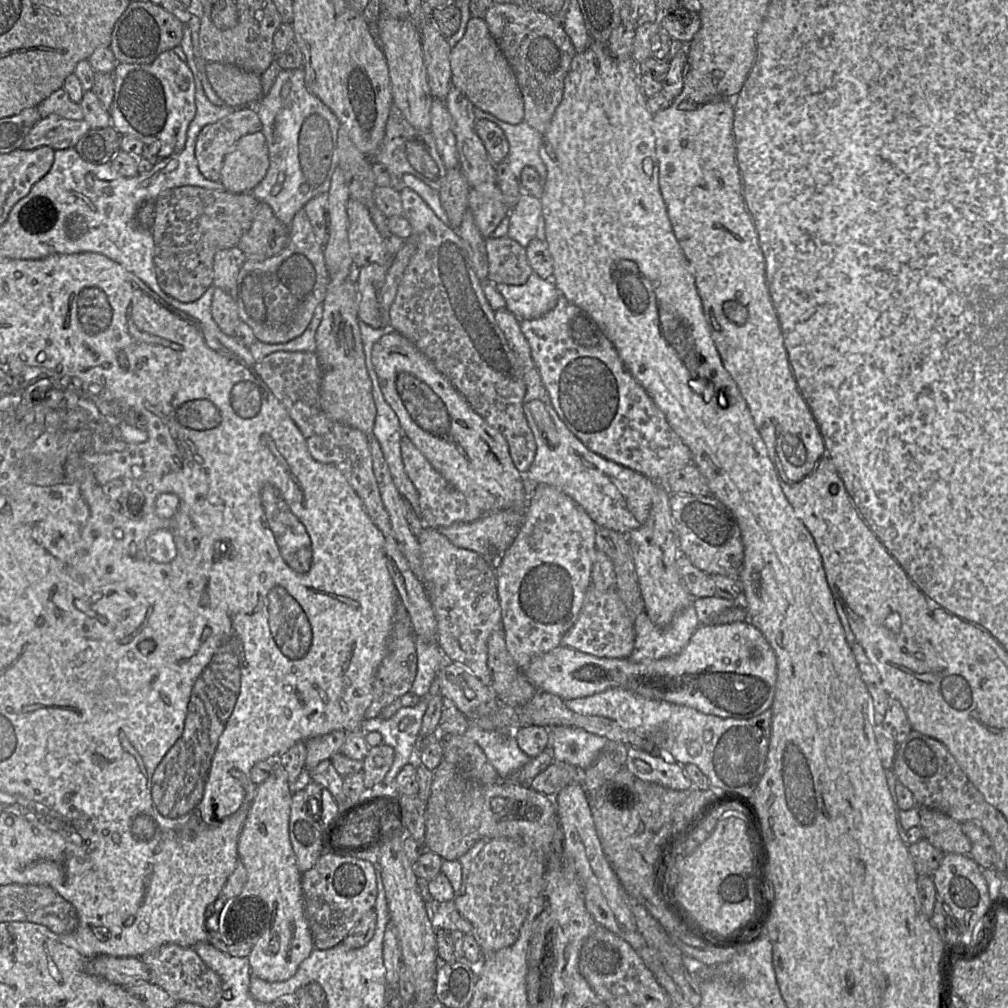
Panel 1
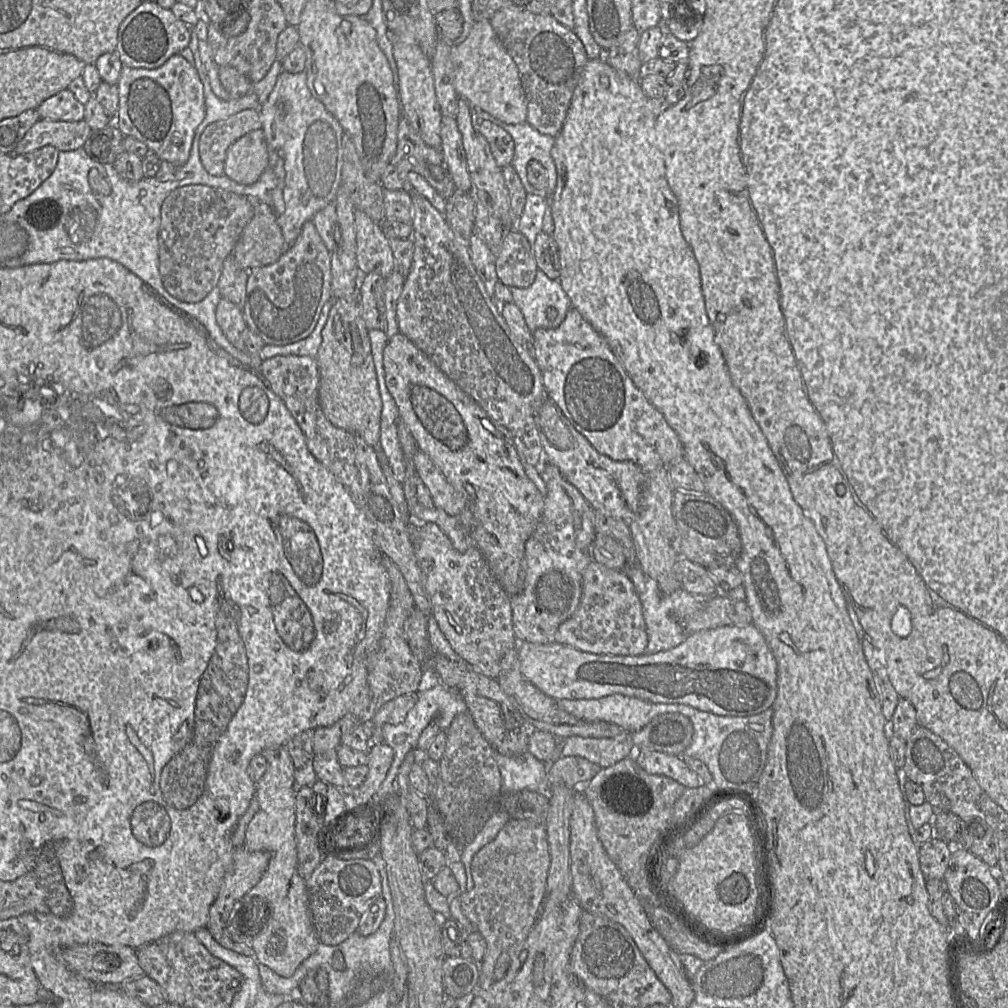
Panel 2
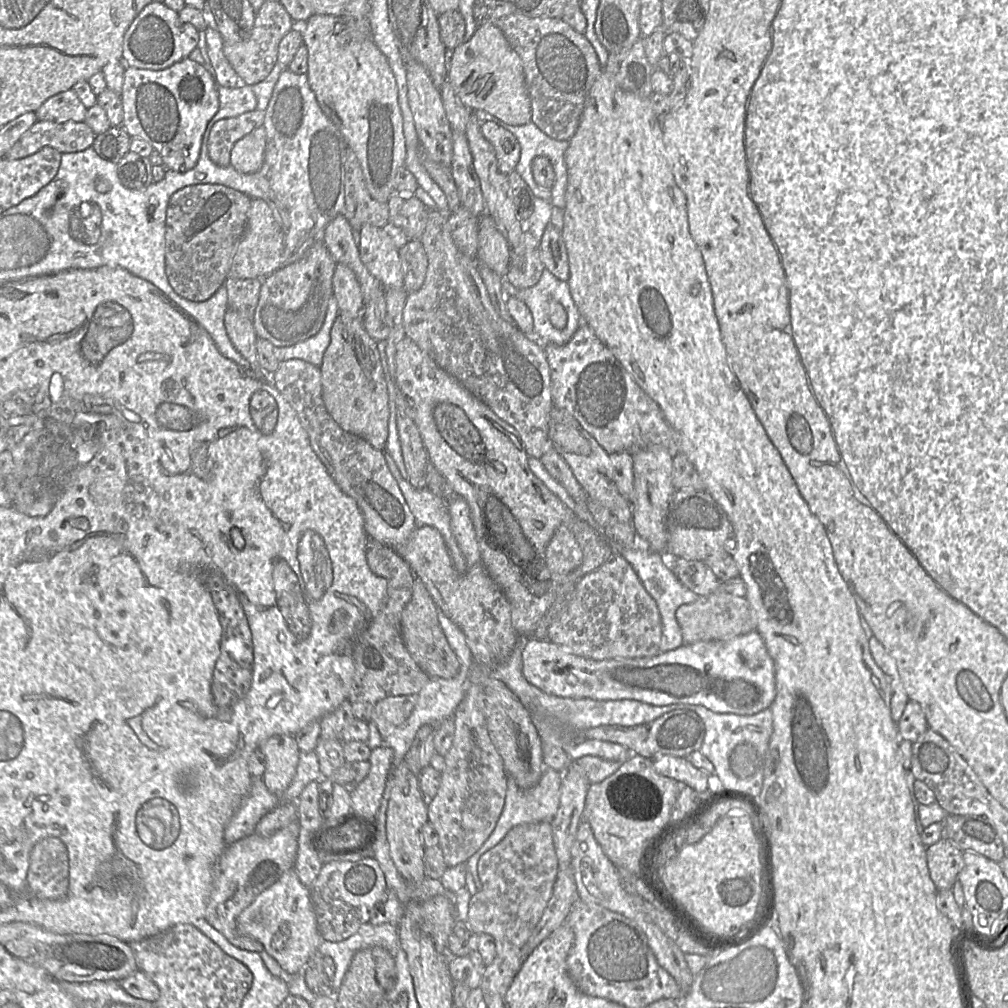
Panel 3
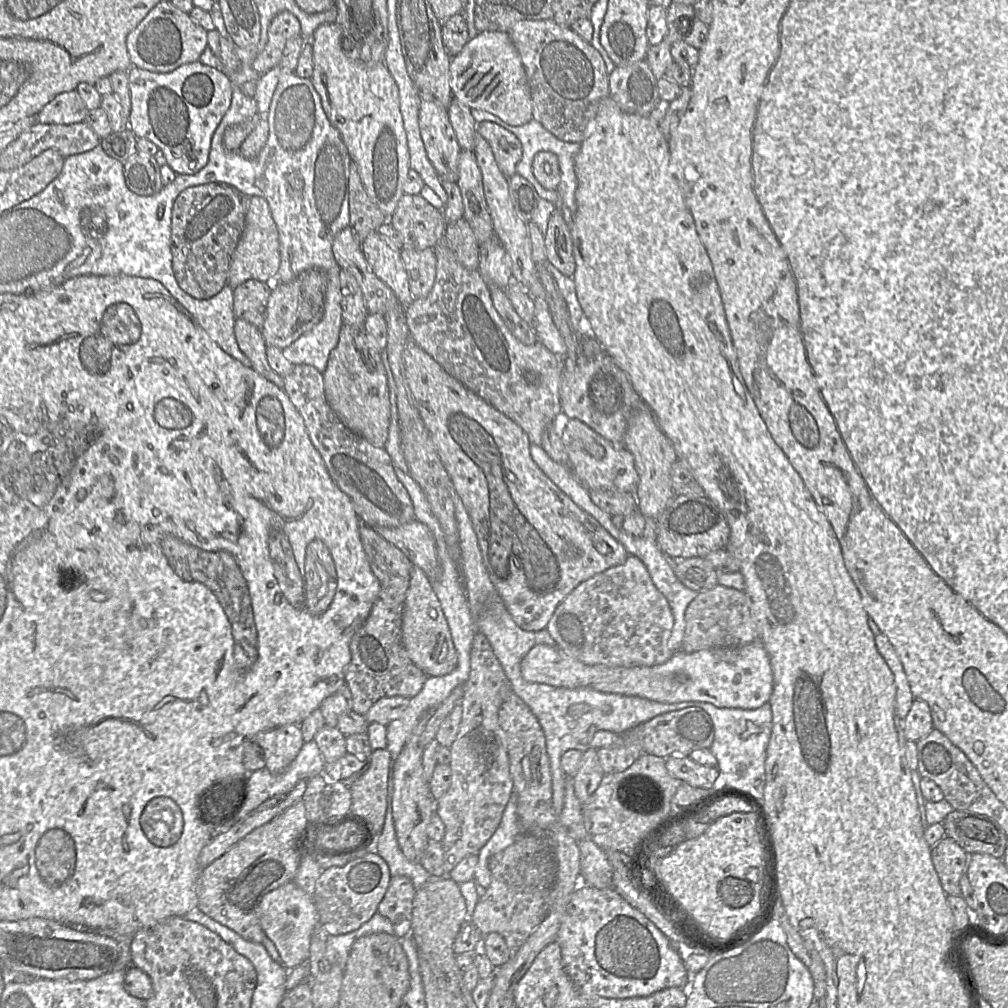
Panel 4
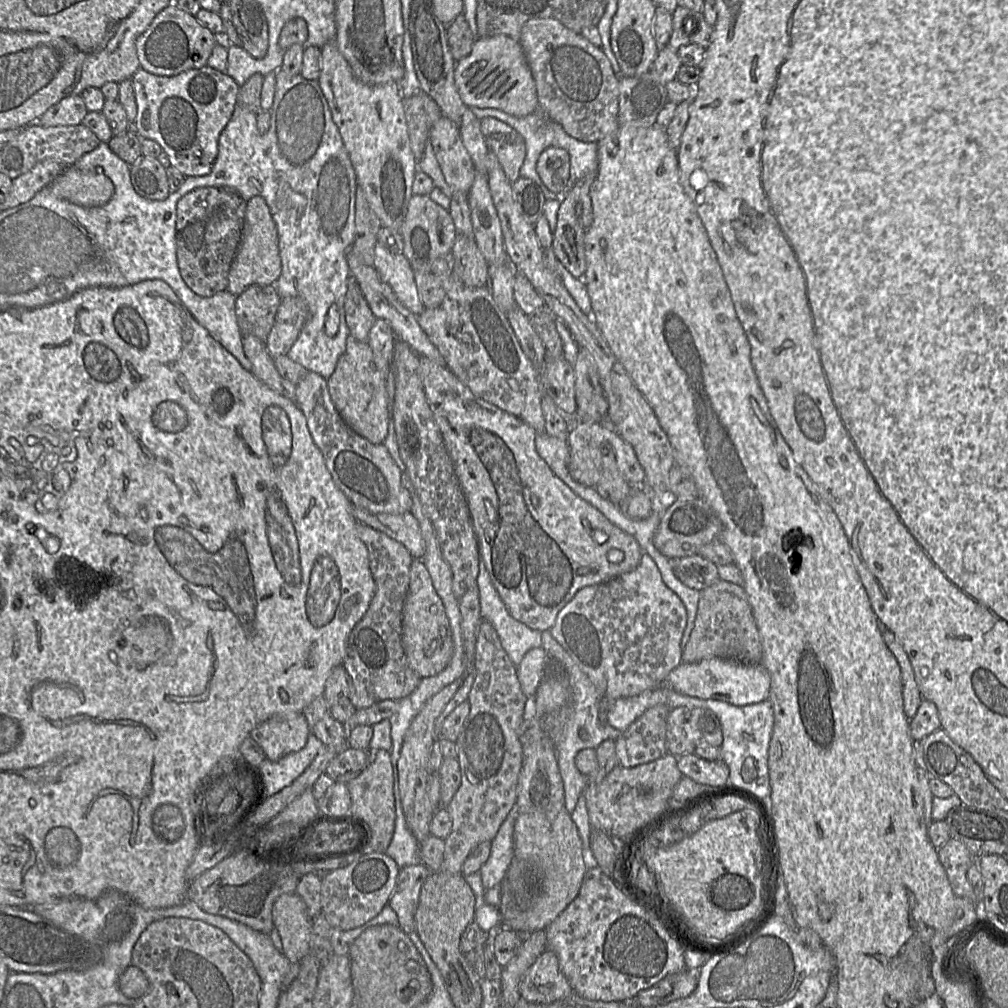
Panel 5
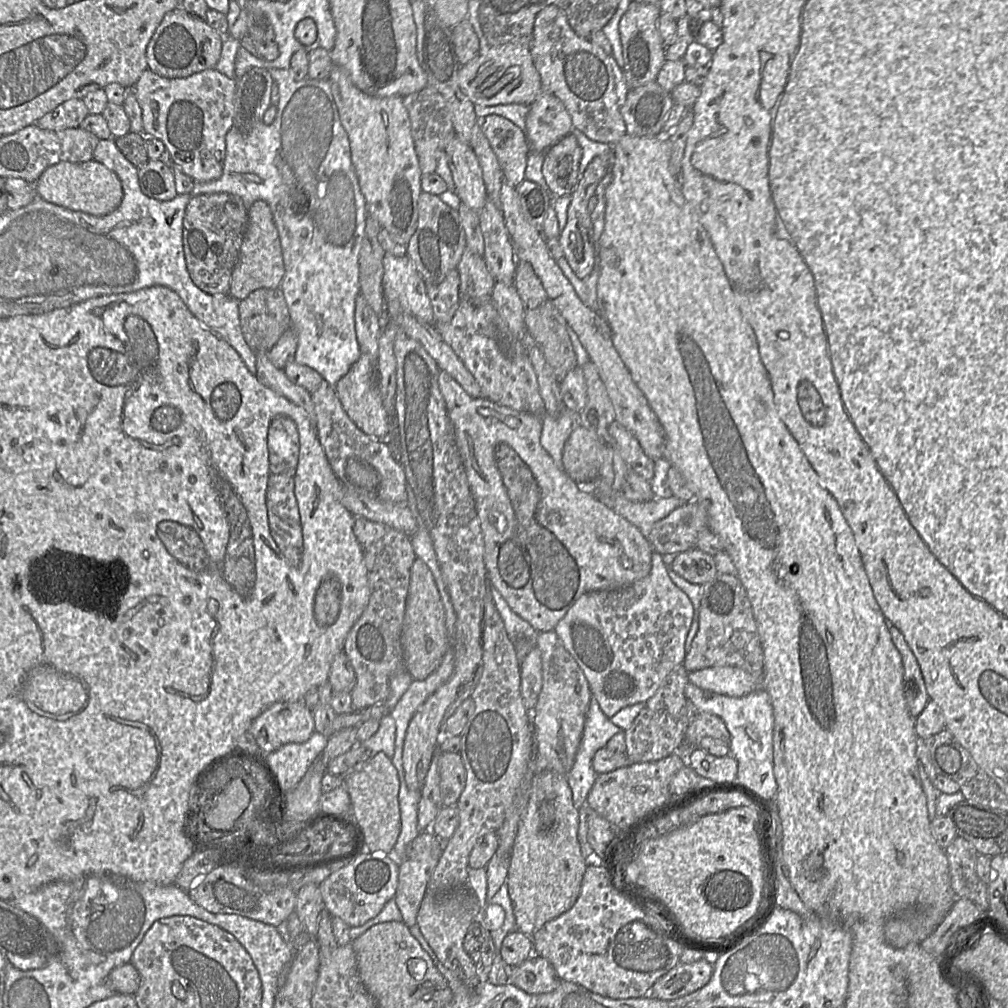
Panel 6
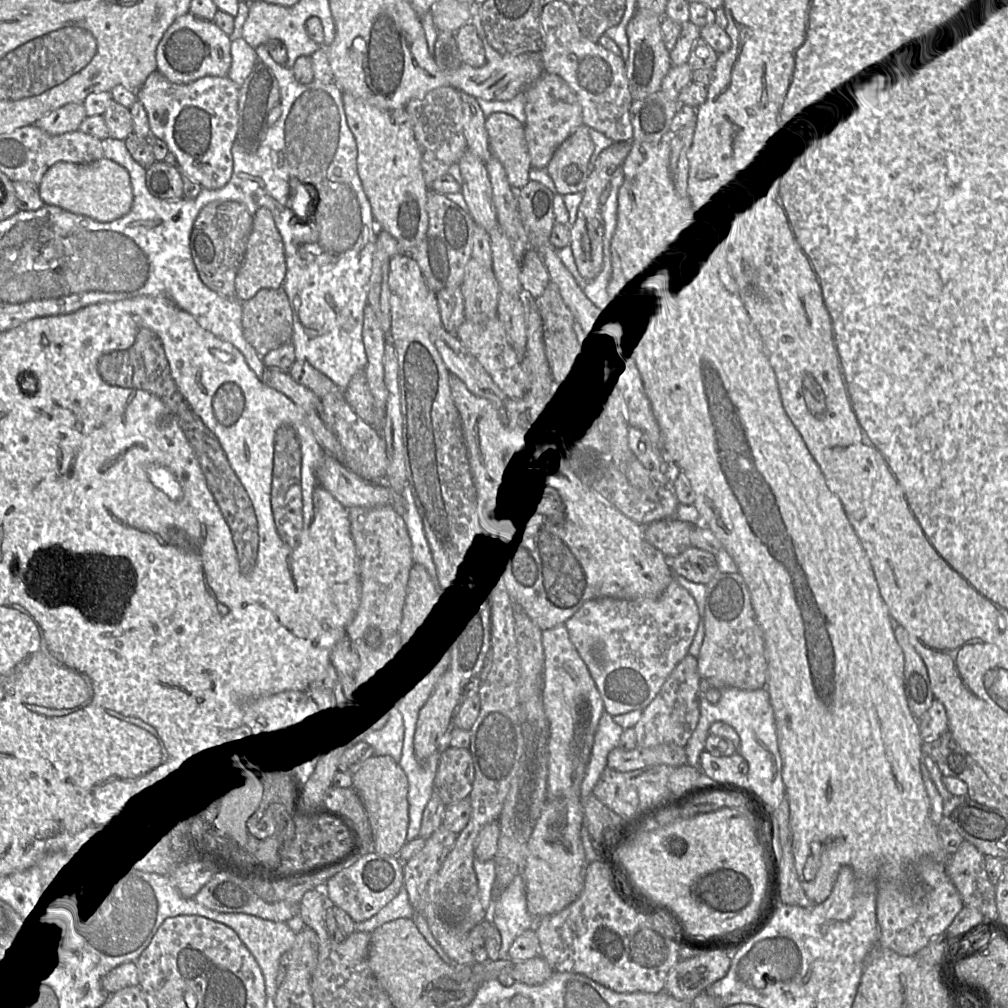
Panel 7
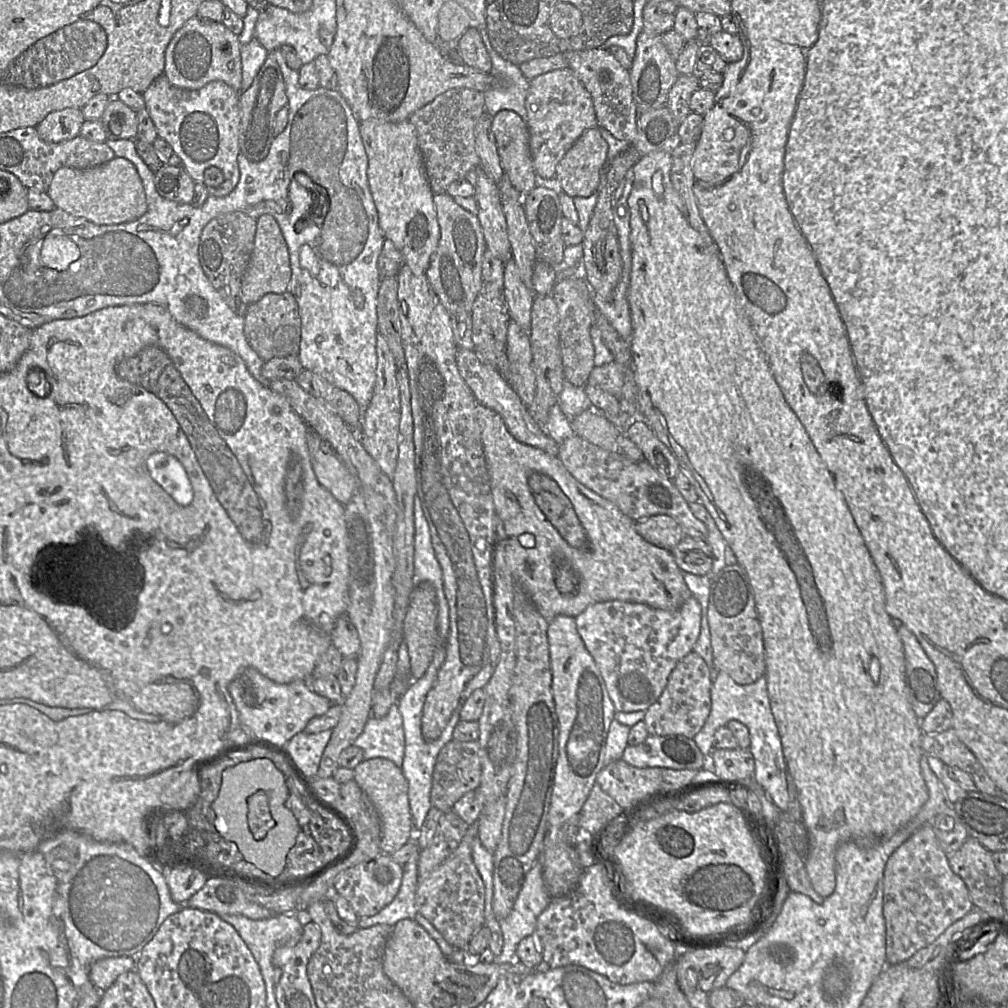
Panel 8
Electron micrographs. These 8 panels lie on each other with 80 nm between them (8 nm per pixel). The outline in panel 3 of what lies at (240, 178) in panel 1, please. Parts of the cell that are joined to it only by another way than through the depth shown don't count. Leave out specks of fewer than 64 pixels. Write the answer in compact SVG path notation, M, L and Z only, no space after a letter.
M260 126L239 139L230 153L230 166L241 173L259 170L264 161L266 130Z

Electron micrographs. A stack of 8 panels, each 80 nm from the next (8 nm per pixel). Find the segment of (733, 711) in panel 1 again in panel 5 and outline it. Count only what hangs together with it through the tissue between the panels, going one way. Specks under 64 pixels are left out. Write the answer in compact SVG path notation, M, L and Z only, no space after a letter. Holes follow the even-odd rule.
M541 647L530 649L522 658L517 671L523 694L534 698L541 681L547 675L548 653ZM710 658L697 663L681 662L669 673L665 685L680 694L691 697L746 706L769 699L771 679L769 672L762 664L748 665L723 658Z

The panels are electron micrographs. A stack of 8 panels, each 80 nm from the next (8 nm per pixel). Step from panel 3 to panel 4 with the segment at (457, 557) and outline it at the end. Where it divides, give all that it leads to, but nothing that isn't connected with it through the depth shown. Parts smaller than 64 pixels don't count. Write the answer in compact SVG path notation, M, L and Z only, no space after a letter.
M394 466L394 471L398 480L407 490L412 501L415 516L414 519L425 524L430 529L435 541L437 541L438 536L439 542L445 542L444 533L440 523L432 513L430 505L420 486L409 474L402 472L398 467Z

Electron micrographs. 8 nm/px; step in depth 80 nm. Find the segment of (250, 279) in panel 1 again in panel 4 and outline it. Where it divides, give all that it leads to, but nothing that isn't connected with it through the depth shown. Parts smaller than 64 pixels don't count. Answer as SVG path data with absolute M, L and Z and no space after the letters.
M314 268L302 272L288 283L272 285L264 323L260 329L266 346L283 350L318 324L324 314L326 287L325 273Z

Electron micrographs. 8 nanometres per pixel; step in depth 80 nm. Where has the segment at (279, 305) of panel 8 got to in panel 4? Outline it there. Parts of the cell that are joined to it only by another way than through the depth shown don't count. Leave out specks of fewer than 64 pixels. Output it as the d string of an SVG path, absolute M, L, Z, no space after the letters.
M250 279L233 289L235 318L243 319L259 330L262 328L272 282Z

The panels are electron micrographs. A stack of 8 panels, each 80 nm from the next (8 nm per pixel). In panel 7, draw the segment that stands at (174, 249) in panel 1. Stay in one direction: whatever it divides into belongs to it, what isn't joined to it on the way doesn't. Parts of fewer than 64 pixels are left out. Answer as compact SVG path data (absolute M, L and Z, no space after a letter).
M216 200L199 212L190 235L190 250L201 281L225 298L235 298L235 278L243 262L253 228L253 215L246 205L232 200Z

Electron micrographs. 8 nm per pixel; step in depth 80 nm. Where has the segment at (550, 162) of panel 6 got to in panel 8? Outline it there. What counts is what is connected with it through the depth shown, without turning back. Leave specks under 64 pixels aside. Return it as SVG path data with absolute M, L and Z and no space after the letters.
M600 127L583 132L556 166L555 178L560 182L564 193L571 197L589 197L596 194L608 163L607 154L608 143L602 137Z

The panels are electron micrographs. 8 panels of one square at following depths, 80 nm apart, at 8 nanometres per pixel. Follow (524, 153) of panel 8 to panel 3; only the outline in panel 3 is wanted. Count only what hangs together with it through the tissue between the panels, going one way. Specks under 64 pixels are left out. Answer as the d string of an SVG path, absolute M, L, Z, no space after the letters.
M478 121L480 131L494 147L500 172L508 175L516 171L521 147L516 136L503 126L492 121Z

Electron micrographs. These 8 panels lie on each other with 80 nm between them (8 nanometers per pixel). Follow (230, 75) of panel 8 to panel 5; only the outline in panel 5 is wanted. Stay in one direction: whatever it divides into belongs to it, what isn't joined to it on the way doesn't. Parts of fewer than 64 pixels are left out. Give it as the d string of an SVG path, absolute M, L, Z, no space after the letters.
M175 3L160 11L135 43L140 68L158 76L176 76L190 69L207 66L216 45L215 34Z

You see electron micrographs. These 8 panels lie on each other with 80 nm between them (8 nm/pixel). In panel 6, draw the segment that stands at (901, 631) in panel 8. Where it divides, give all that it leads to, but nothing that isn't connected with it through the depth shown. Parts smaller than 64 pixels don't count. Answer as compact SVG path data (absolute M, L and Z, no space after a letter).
M889 625L892 641L899 651L903 668L903 690L910 715L917 718L929 701L924 678L918 661L909 647L903 633L894 625Z

